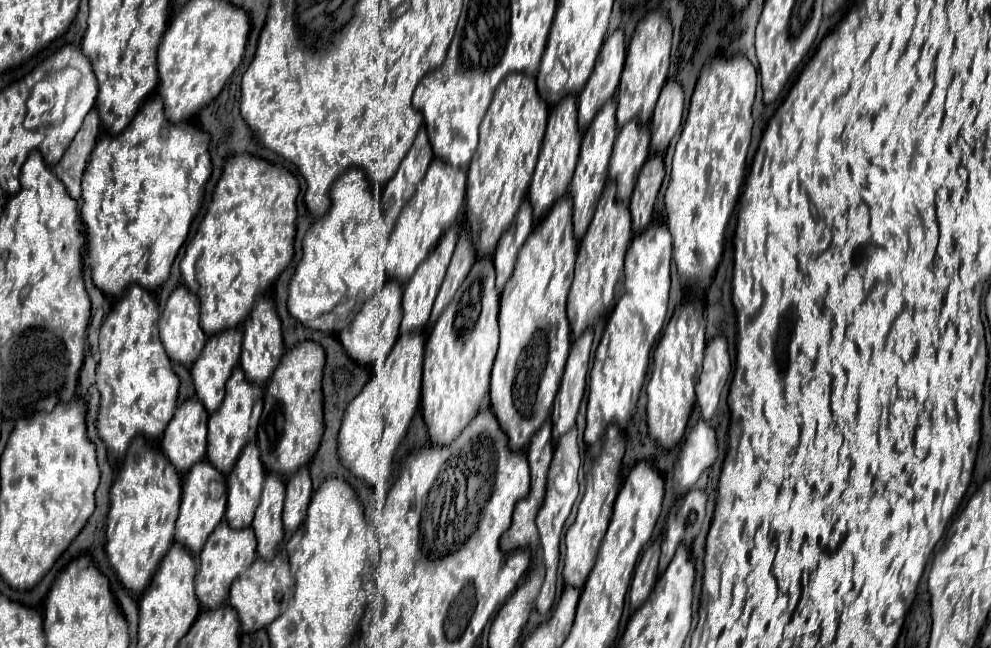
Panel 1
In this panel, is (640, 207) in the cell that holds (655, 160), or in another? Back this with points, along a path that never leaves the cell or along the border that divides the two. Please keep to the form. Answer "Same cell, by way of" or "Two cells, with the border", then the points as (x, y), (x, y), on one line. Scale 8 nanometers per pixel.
Same cell, by way of (653, 184)

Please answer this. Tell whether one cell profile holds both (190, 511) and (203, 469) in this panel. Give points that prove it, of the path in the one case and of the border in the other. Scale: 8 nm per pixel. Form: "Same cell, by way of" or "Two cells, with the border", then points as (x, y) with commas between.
Same cell, by way of (189, 511), (190, 487)

